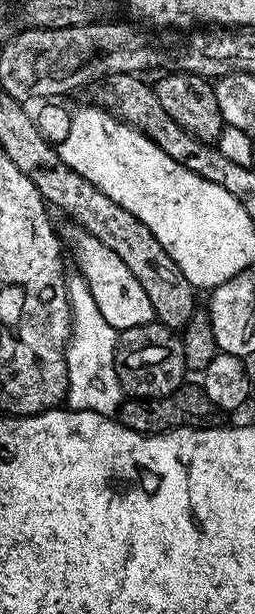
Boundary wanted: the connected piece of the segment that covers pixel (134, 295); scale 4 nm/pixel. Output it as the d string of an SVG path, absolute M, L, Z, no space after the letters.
M75 228L70 241L74 244L74 257L78 260L77 272L88 283L88 291L92 291L92 299L96 299L96 307L100 307L100 315L108 319L108 323L119 331L140 327L155 320L152 303L148 303L148 291L140 287L140 279L128 271L124 259L116 255L116 251L108 251L100 239L96 239L86 230Z

